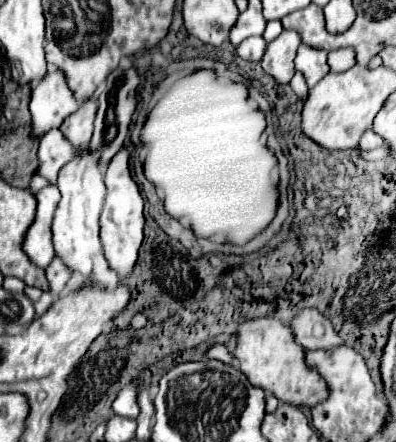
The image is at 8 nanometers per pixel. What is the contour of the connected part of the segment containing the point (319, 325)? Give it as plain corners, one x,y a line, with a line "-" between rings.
304,309
292,319
292,329
296,341
308,349
336,349
344,345
344,339
334,331
332,323
316,309

